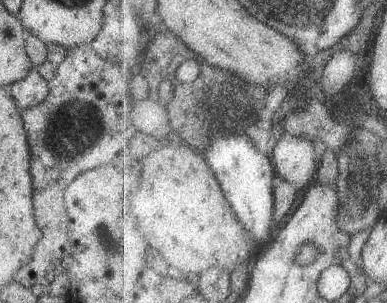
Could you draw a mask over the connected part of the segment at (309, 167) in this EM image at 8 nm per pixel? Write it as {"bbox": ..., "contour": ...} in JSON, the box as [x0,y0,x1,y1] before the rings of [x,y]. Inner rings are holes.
{"bbox":[273,130,321,188],"contour":[[[286,130],[282,138],[278,141],[277,146],[273,150],[273,160],[277,167],[278,174],[282,175],[286,180],[298,183],[302,188],[310,186],[312,178],[316,172],[319,172],[321,161],[316,154],[316,146],[311,140],[302,136],[296,136]]]}

